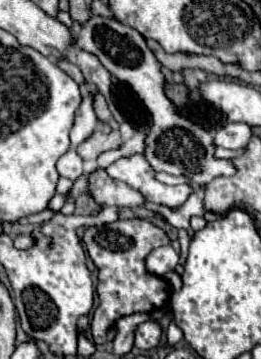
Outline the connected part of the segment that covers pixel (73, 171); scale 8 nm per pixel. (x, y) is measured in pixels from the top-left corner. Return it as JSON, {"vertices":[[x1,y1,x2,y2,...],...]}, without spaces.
{"vertices":[[68,150,56,164,60,176,64,178,70,178,70,180,76,180,78,176,82,176,84,172,84,160,74,152,74,150]]}

